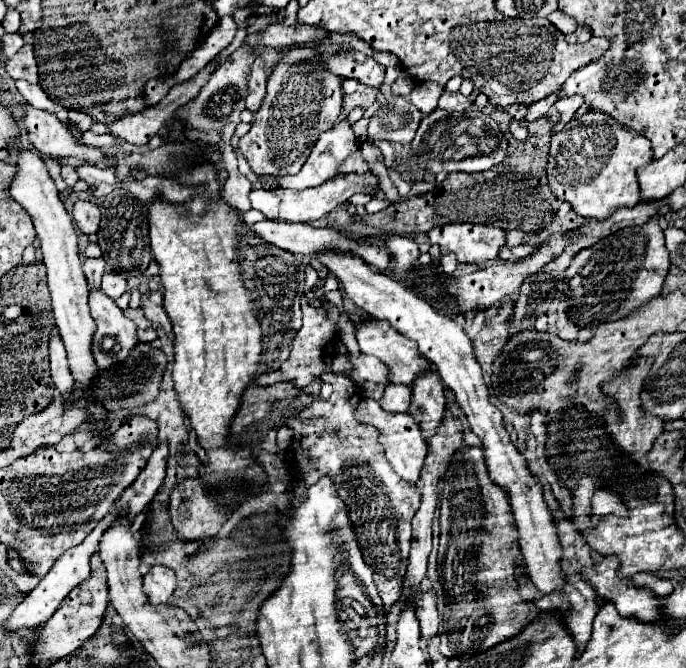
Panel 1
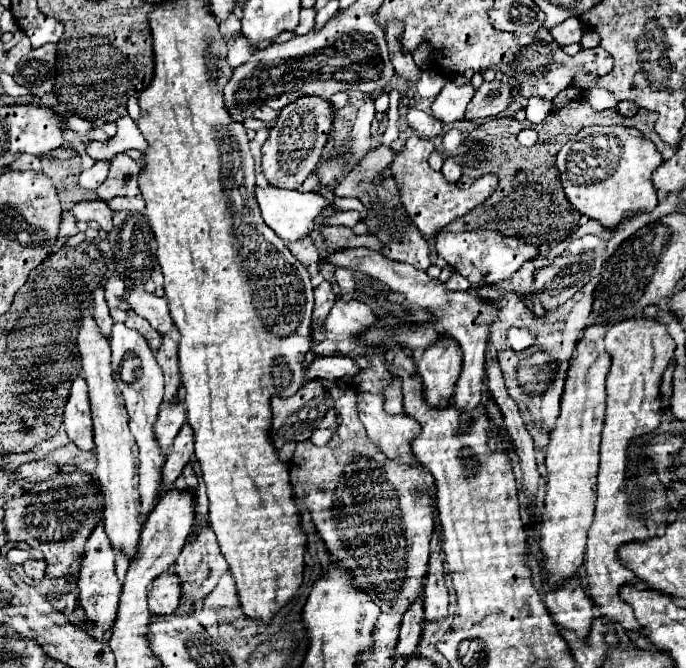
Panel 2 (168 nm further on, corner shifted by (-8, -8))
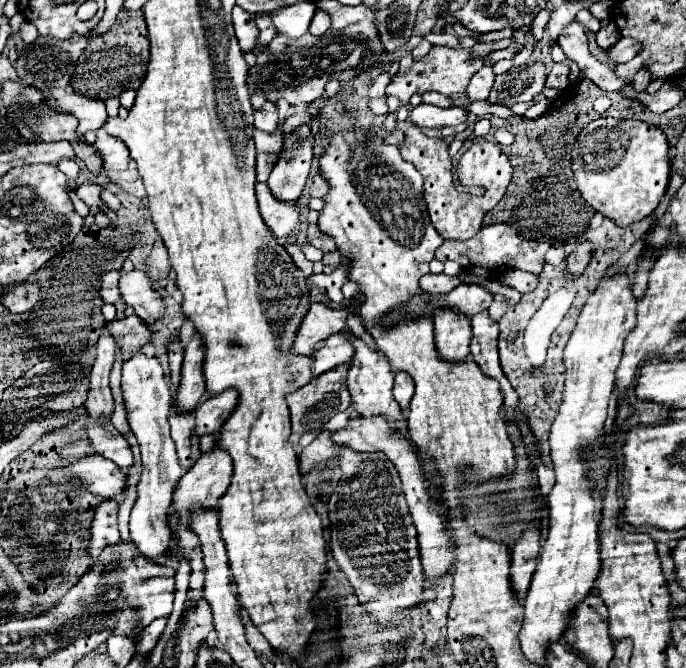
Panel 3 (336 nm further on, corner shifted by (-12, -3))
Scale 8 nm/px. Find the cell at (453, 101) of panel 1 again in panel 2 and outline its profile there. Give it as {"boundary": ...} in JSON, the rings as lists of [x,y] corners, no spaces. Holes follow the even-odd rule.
{"boundary":[[[500,80],[494,82],[484,82],[472,102],[468,104],[466,110],[466,120],[478,120],[478,118],[492,118],[502,114],[510,104],[514,102],[512,98],[512,86],[504,84]]]}

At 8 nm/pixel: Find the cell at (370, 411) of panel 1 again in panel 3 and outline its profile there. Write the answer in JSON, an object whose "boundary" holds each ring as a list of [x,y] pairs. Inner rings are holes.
{"boundary":[[[354,339],[354,347],[356,347],[356,355],[350,361],[350,369],[348,369],[348,391],[352,395],[356,411],[366,419],[372,419],[378,415],[388,417],[388,419],[400,419],[402,409],[392,397],[394,373],[390,371],[388,359],[382,353],[372,351],[362,339]]]}

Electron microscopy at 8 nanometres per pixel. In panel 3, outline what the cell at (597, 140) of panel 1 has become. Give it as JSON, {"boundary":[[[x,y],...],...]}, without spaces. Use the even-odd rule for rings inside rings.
{"boundary":[[[596,119],[578,133],[572,145],[572,173],[582,199],[618,227],[652,215],[670,179],[668,149],[666,135],[658,127],[636,119]]]}

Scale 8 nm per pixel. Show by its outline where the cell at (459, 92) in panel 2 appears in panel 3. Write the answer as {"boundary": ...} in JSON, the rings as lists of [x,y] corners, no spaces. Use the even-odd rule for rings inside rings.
{"boundary":[[[482,67],[482,69],[472,77],[472,81],[468,83],[466,101],[472,103],[472,101],[482,101],[482,99],[486,99],[488,93],[490,93],[490,89],[492,89],[492,81],[494,81],[492,67]]]}

